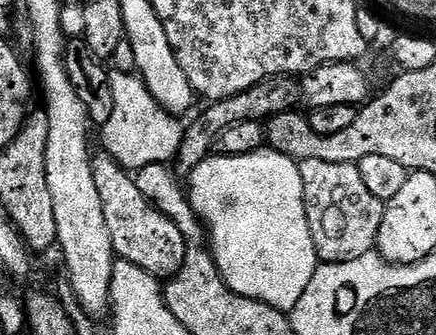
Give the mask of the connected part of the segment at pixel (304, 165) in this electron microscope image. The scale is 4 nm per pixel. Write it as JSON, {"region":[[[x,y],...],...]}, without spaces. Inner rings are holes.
{"region":[[[306,159],[299,162],[299,167],[304,184],[306,219],[310,223],[310,235],[314,239],[317,258],[324,263],[350,263],[350,259],[362,259],[362,255],[373,252],[384,219],[385,202],[374,199],[374,195],[366,188],[359,164],[326,163],[326,159]]]}

